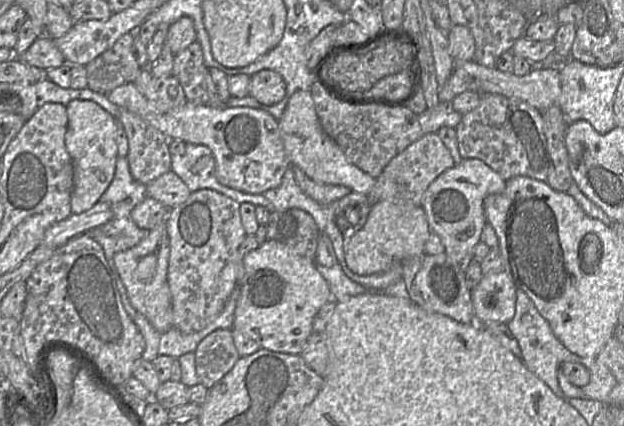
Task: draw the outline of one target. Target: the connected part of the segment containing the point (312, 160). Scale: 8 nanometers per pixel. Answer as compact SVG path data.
M310 91L294 92L278 123L291 167L301 169L306 176L320 184L343 185L366 196L371 191L375 179L350 162L338 144L324 132Z

